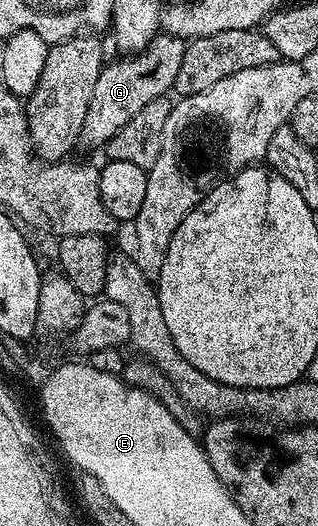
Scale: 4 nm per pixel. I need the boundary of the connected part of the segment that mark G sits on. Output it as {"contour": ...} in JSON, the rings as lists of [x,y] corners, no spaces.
{"contour":[[[159,33],[143,51],[115,58],[103,66],[100,77],[96,77],[96,89],[92,89],[92,101],[88,101],[88,113],[84,117],[81,142],[90,147],[105,148],[106,143],[148,101],[156,101],[171,94],[176,73],[180,73],[180,61],[184,61],[186,43],[174,35]]]}

